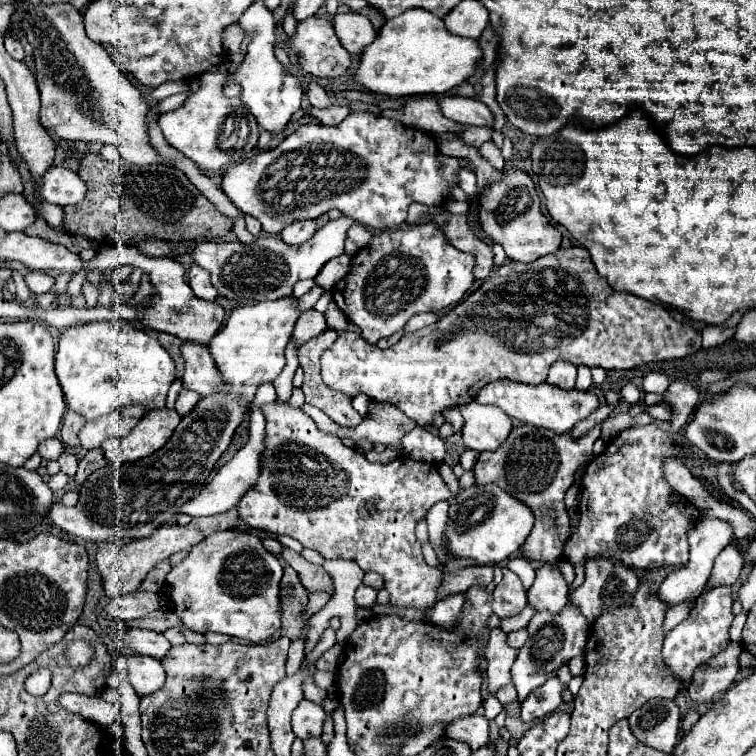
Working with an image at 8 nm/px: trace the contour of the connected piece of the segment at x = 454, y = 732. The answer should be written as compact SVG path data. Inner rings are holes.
M478 714L460 718L446 728L446 734L450 734L450 738L454 740L466 742L472 750L478 750L488 742L488 734L490 734L488 720Z

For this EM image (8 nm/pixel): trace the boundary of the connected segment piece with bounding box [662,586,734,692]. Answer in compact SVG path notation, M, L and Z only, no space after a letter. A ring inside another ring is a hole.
M718 586L718 588L710 590L710 592L704 592L696 600L688 620L684 620L682 624L678 624L674 630L668 632L662 652L664 652L664 660L666 660L668 668L680 678L682 692L686 692L694 670L702 662L706 662L712 656L716 656L722 650L726 650L726 646L730 642L728 628L730 628L730 624L734 620L732 612L730 612L730 606L732 606L732 588L730 586Z

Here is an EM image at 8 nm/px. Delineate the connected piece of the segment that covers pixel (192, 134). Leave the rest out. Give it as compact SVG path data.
M216 66L214 70L202 74L198 78L198 92L190 94L184 106L160 114L160 128L166 142L198 164L200 170L218 170L222 166L242 162L258 144L258 124L254 122L250 108L240 102L240 98L222 96L226 76L226 66Z

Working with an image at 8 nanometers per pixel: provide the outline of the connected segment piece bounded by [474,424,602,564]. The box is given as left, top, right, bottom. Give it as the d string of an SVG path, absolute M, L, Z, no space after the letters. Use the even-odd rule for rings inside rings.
M518 424L498 450L482 452L478 456L478 464L474 466L476 484L498 484L508 494L528 504L536 516L530 538L522 546L522 552L528 560L554 564L562 556L562 546L570 538L570 520L564 506L564 494L574 484L578 466L586 464L594 456L592 446L600 438L600 428L602 424L596 424L586 434L576 438L572 434L560 436L530 424Z

